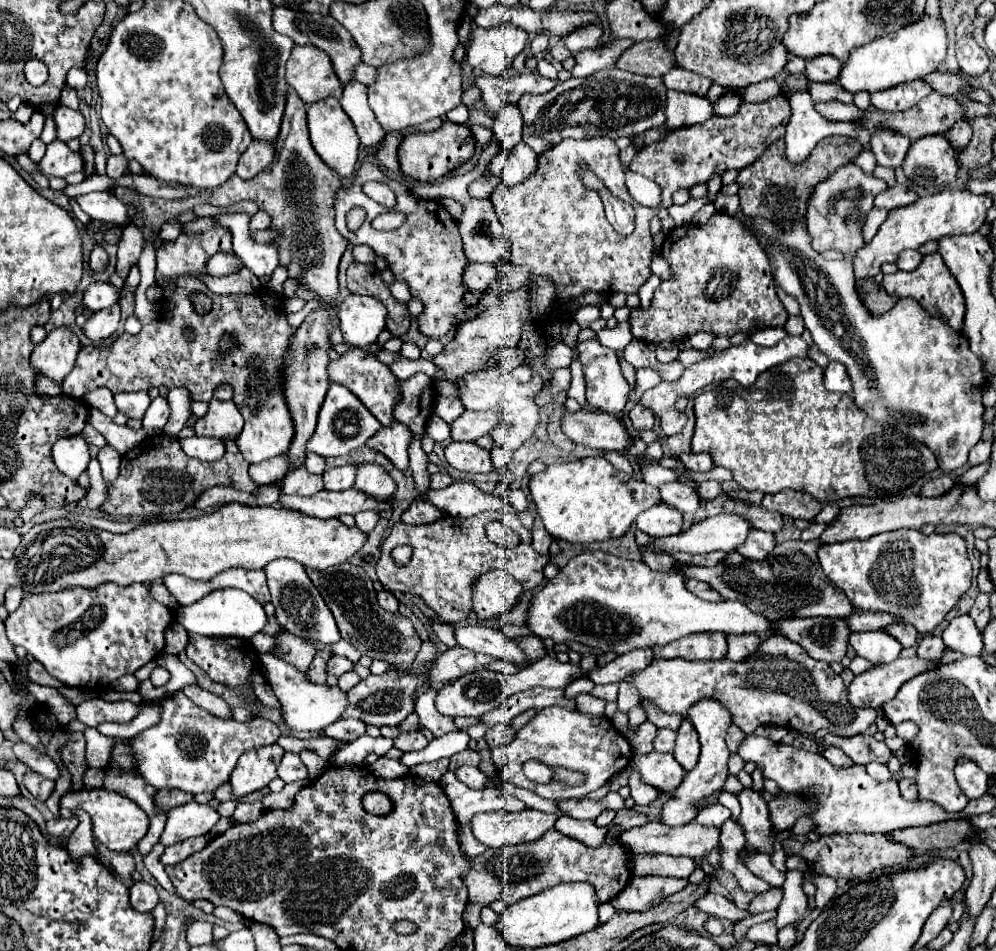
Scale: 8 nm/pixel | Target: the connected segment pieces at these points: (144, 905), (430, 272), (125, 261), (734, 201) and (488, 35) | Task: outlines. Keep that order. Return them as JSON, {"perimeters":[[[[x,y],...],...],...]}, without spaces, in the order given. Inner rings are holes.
{"perimeters":[[[[135,882],[131,886],[131,906],[139,912],[151,912],[159,902],[157,890],[147,882]]],[[[363,162],[359,166],[359,172],[355,174],[355,180],[349,186],[341,186],[339,192],[335,192],[335,226],[351,244],[371,246],[377,256],[387,260],[387,266],[393,272],[395,280],[403,280],[405,284],[409,284],[411,296],[423,302],[423,312],[417,320],[419,332],[423,336],[441,338],[441,336],[449,334],[451,330],[457,330],[463,322],[469,320],[469,316],[465,314],[465,310],[469,308],[469,304],[465,302],[465,296],[471,290],[467,290],[463,286],[463,274],[465,274],[469,260],[461,248],[457,220],[451,218],[451,214],[445,210],[445,206],[441,202],[423,200],[423,198],[413,196],[409,190],[403,188],[403,184],[387,178],[385,172],[377,164]],[[367,180],[385,182],[395,192],[397,204],[391,210],[403,212],[407,216],[407,220],[397,230],[377,232],[375,228],[371,228],[371,218],[381,214],[385,208],[361,192],[361,184]],[[351,206],[361,206],[367,212],[367,218],[357,232],[347,230],[347,226],[345,226],[345,214],[347,214],[347,210],[351,210]]],[[[129,224],[129,228],[123,230],[121,242],[119,242],[117,266],[115,266],[115,272],[117,272],[123,280],[127,278],[131,264],[135,264],[135,262],[139,260],[141,248],[143,248],[143,232],[141,232],[135,224]]],[[[719,196],[717,202],[715,202],[715,208],[719,212],[735,216],[739,212],[739,198],[737,196]]],[[[501,24],[487,30],[475,28],[467,46],[467,62],[487,76],[501,76],[525,44],[527,34],[511,24]]]]}

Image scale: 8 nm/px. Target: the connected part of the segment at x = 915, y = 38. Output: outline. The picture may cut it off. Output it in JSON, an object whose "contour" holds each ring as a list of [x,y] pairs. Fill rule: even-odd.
{"contour":[[[923,16],[923,20],[907,28],[901,28],[895,34],[887,34],[869,44],[853,48],[849,60],[843,64],[837,84],[851,94],[881,92],[935,72],[937,66],[943,62],[945,52],[947,52],[947,34],[943,22],[931,16]]]}

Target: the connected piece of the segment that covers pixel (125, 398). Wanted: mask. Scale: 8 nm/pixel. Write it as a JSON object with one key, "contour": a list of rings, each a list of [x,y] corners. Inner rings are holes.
{"contour":[[[143,390],[115,394],[115,406],[117,406],[117,410],[123,412],[125,416],[129,416],[129,418],[141,420],[145,416],[145,410],[149,408],[149,404],[151,404],[151,398]]]}

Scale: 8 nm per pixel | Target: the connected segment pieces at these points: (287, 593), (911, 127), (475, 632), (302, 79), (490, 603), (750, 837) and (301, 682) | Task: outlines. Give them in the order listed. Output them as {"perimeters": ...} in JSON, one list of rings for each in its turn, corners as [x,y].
{"perimeters":[[[[273,560],[265,568],[267,584],[271,590],[271,604],[275,606],[275,622],[279,628],[287,634],[293,634],[297,638],[303,638],[311,644],[335,644],[341,640],[337,624],[333,620],[331,610],[325,606],[319,590],[311,584],[309,576],[305,574],[305,568],[295,560]]],[[[931,92],[927,100],[921,100],[915,108],[907,112],[887,114],[887,112],[873,112],[863,124],[873,132],[877,126],[887,126],[899,130],[901,134],[909,136],[911,140],[919,140],[927,134],[943,134],[955,120],[963,118],[961,106],[951,98],[939,92]]],[[[477,624],[455,626],[455,640],[461,648],[491,654],[511,664],[521,664],[525,660],[519,646],[513,640],[509,640],[501,630],[493,630],[493,628],[477,626]]],[[[293,46],[287,60],[287,82],[305,104],[323,98],[339,98],[343,84],[339,82],[331,60],[315,46]]],[[[489,570],[475,580],[471,608],[479,618],[499,618],[515,606],[521,592],[521,584],[507,572]]],[[[743,788],[735,794],[741,802],[739,824],[745,830],[747,848],[761,850],[765,854],[773,854],[773,832],[771,822],[767,820],[767,802],[761,794],[751,788]]],[[[261,654],[259,660],[261,660],[261,668],[263,668],[267,682],[271,684],[275,696],[281,702],[283,718],[291,728],[321,732],[325,726],[333,724],[335,720],[339,720],[343,716],[343,712],[347,708],[347,694],[339,686],[307,682],[301,672],[291,668],[291,664],[287,664],[285,660],[281,660],[277,656],[271,656],[271,654]]]]}

